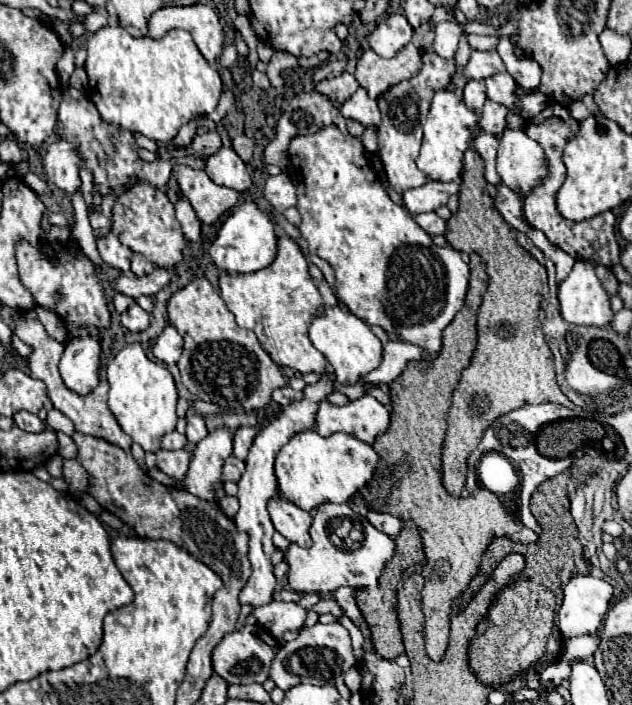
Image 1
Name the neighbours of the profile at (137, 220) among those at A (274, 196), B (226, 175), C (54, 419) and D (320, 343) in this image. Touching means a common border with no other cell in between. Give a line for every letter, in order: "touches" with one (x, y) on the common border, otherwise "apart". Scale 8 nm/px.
A: apart
B: apart
C: apart
D: apart

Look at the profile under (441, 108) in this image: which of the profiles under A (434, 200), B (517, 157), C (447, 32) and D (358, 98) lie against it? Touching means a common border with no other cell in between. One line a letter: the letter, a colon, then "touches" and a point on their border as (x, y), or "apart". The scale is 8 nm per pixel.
A: touches (442, 182)
B: apart
C: apart
D: apart

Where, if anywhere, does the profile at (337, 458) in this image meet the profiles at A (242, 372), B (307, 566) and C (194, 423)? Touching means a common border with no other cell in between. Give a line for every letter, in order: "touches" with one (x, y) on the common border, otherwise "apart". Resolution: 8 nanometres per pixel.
A: apart
B: touches (333, 502)
C: apart

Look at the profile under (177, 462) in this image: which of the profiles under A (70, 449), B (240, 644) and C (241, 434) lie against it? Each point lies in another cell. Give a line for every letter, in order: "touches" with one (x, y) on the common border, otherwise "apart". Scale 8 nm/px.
A: apart
B: apart
C: apart

